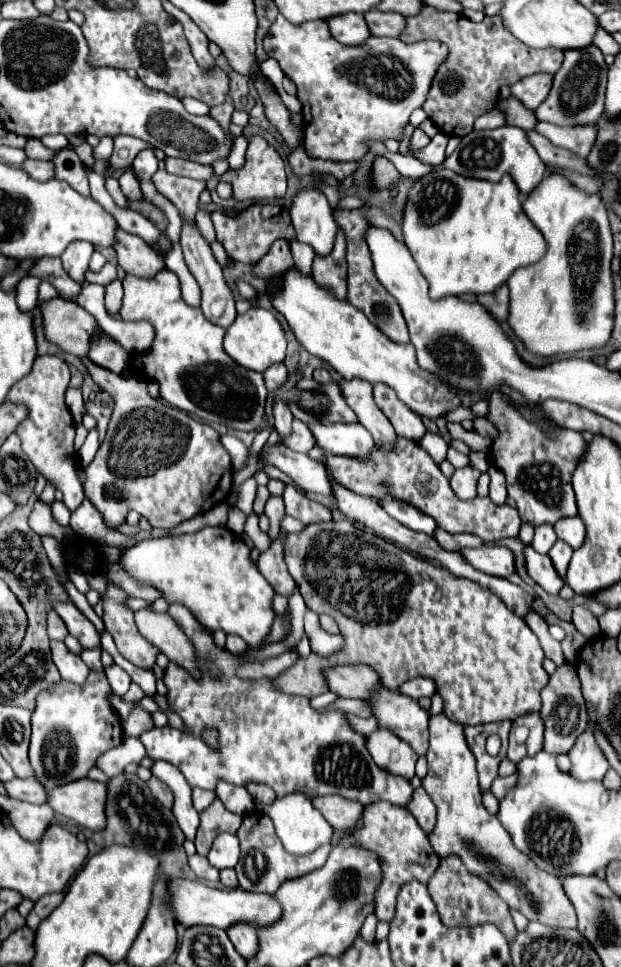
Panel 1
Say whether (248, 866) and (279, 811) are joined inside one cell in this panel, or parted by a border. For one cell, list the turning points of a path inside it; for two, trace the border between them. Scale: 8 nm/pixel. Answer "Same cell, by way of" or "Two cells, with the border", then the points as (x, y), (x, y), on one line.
Two cells, with the border (255, 812), (267, 814), (269, 819), (272, 819), (278, 838), (280, 838), (286, 852), (290, 854), (303, 856), (314, 852), (314, 850), (323, 845)

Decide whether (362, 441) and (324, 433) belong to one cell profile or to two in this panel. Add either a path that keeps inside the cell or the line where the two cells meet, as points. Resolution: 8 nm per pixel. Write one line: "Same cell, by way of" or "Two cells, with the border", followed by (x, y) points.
Same cell, by way of (362, 437)

